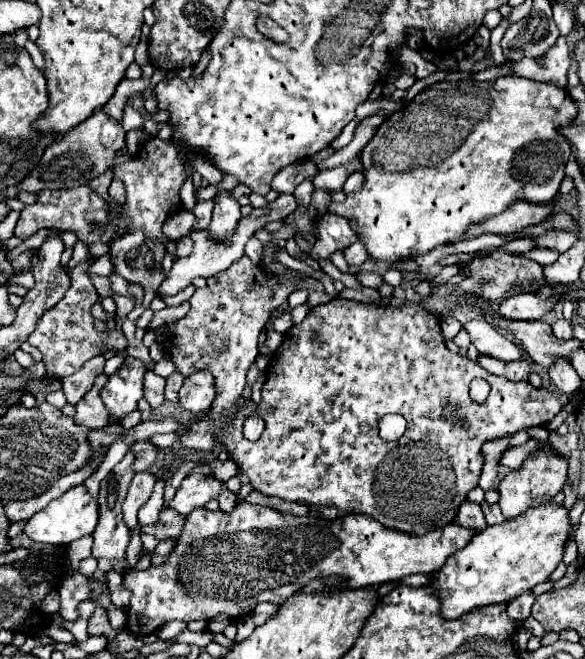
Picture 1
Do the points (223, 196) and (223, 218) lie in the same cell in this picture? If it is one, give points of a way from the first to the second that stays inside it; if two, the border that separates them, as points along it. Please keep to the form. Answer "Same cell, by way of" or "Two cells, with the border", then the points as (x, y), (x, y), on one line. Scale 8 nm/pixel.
Same cell, by way of (231, 217)

